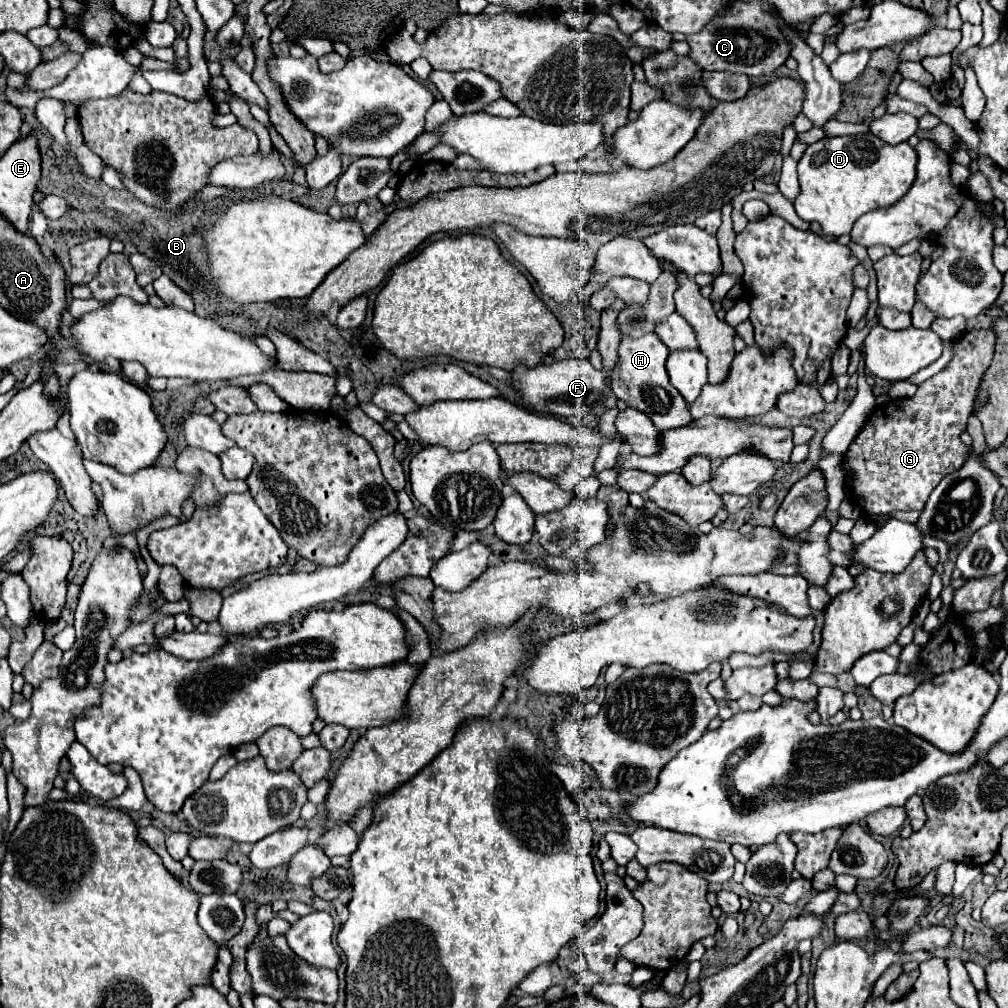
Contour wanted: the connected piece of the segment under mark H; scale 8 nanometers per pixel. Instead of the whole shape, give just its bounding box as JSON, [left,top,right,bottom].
[611,334,693,430]

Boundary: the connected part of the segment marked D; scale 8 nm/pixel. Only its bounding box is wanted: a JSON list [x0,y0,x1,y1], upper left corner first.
[795,132,917,236]

